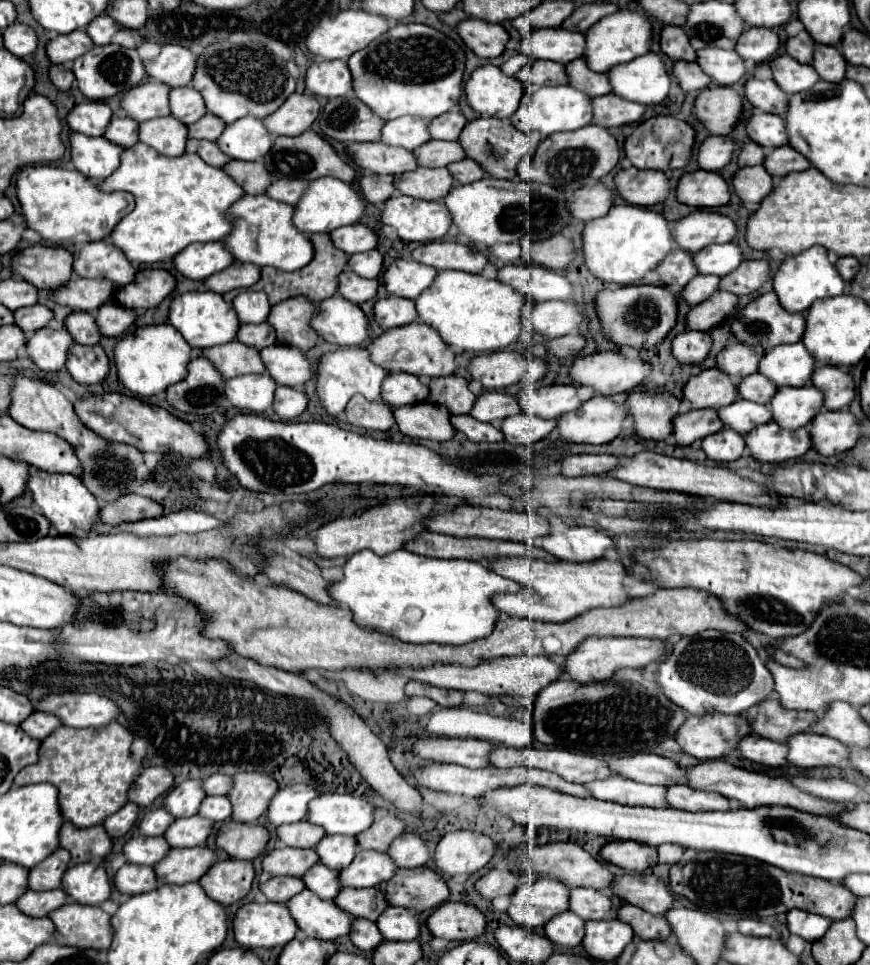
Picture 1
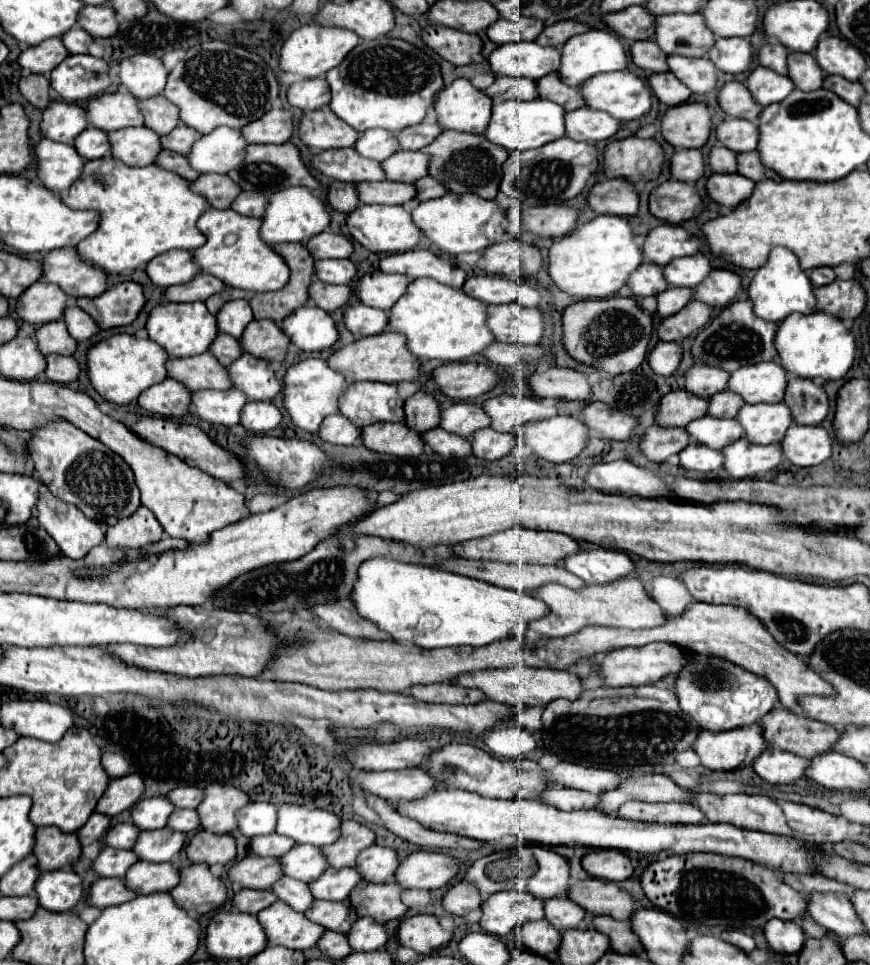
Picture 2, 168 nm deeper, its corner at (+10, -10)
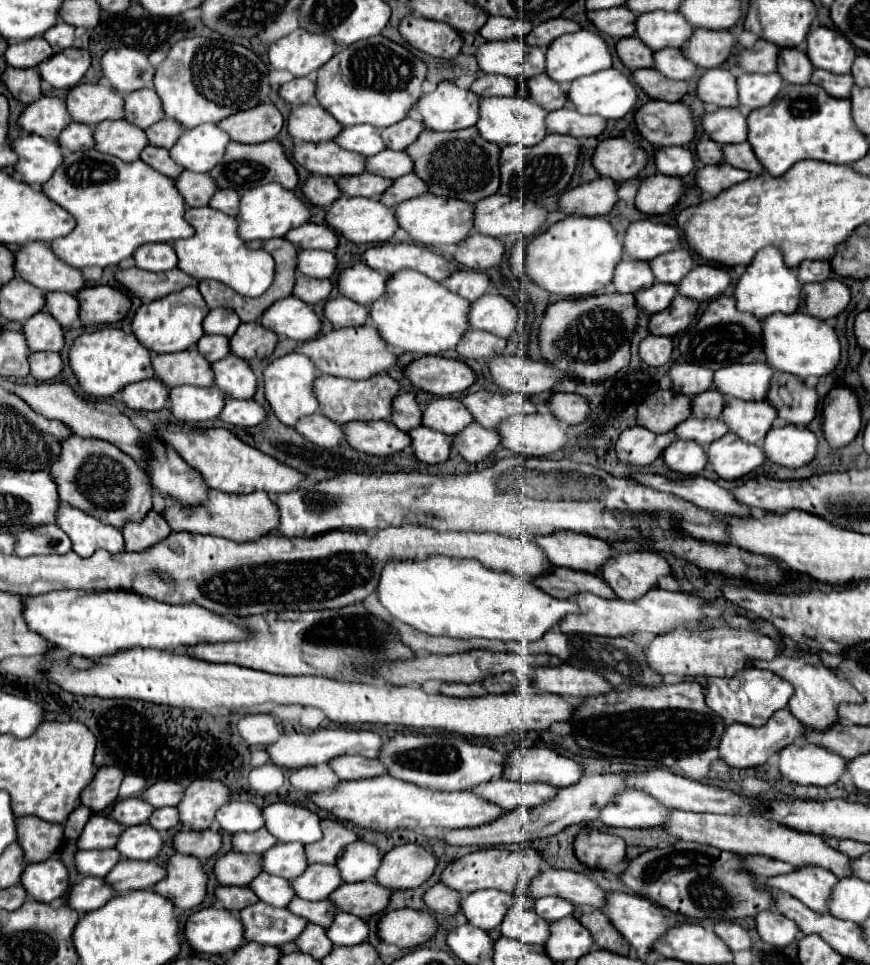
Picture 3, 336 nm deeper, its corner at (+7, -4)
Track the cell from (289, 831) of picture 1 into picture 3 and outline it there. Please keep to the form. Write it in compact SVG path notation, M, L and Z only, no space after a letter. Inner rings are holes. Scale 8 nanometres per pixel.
M265 828L257 830L257 832L241 832L241 834L233 834L233 850L235 852L243 852L243 854L263 854L265 850L269 850L271 846L277 844L277 838L273 838Z

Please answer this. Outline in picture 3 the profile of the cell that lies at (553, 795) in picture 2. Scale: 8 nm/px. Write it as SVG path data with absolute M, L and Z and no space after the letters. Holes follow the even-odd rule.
M499 778L475 786L471 792L477 794L479 798L485 798L487 802L495 802L503 810L513 810L517 806L539 806L545 800L553 798L557 794L557 788L541 782L523 784L523 782L511 782Z

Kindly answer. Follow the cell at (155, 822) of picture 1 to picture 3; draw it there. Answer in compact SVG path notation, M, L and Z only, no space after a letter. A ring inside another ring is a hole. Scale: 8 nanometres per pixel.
M91 816L89 822L85 824L79 840L77 840L77 848L81 850L103 850L103 848L113 848L119 834L123 832L123 828L113 822L107 816Z

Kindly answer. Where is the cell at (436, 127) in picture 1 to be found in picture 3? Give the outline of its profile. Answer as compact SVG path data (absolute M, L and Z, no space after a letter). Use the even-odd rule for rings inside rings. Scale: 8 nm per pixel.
M411 109L405 120L383 128L381 138L385 138L385 146L391 150L405 150L409 144L417 140L417 136L425 130L420 114L416 114L415 109Z

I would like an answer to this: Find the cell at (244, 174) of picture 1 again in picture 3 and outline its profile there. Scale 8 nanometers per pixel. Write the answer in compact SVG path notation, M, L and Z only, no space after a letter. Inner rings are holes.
M183 170L179 178L175 178L175 186L187 206L207 206L217 188L209 174L195 174L189 170Z

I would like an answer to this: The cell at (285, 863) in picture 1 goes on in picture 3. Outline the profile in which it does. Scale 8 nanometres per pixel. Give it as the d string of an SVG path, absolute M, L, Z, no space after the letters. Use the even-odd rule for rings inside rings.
M227 852L221 858L217 858L213 866L217 882L229 886L247 886L249 880L259 872L261 872L261 856L257 854Z

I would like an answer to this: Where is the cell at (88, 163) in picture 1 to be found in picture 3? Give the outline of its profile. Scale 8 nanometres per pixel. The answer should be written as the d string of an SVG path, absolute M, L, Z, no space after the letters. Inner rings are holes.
M25 134L11 142L11 150L19 156L15 172L29 186L41 186L47 182L55 168L63 162L63 152L55 140L41 138L37 134Z

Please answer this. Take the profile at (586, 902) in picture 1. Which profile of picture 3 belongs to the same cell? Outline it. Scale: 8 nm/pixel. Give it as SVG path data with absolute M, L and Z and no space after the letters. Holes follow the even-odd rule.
M545 896L545 898L539 898L533 906L537 910L537 914L541 914L541 918L545 918L547 922L557 922L569 914L573 914L573 904L563 900L563 898L557 898L557 896Z

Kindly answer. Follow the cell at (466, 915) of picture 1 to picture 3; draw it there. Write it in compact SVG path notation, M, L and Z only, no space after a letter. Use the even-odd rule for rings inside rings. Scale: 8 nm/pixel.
M391 910L377 924L377 936L397 948L415 948L425 944L437 930L427 910Z

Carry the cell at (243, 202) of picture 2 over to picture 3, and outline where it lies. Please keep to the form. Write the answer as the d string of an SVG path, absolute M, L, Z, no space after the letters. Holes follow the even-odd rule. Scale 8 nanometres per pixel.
M217 190L217 194L213 194L213 198L209 200L209 206L229 216L235 216L239 210L239 194L235 190Z

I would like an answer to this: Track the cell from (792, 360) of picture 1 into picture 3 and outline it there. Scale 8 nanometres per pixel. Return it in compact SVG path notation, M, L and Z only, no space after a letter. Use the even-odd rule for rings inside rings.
M765 362L725 366L713 374L715 390L739 400L765 400L773 370Z

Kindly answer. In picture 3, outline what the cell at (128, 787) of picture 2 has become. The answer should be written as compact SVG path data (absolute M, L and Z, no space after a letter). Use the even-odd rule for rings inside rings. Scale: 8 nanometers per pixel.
M101 766L95 772L93 784L89 784L81 792L81 804L91 808L93 812L103 812L105 808L109 808L115 802L121 780L123 780L123 772L119 768Z

